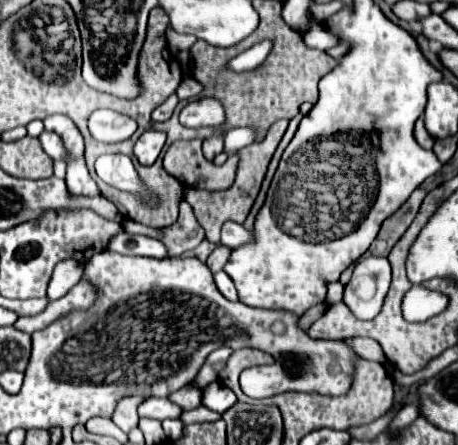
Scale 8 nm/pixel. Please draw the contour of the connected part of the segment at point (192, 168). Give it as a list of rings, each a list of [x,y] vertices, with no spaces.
[[[176,141],[164,155],[164,169],[188,189],[220,191],[232,185],[236,173],[236,155],[224,165],[214,165],[202,155],[200,141]]]

